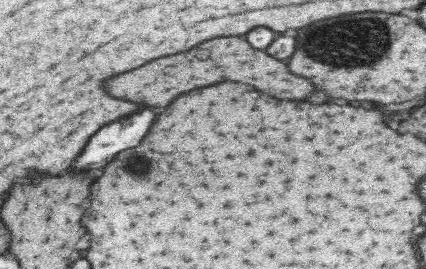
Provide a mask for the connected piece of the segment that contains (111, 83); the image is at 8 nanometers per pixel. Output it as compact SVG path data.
M219 36L219 38L207 40L205 44L199 44L197 48L191 48L189 52L153 60L137 70L109 78L103 86L103 90L119 100L145 102L149 106L167 106L183 92L219 84L219 82L227 82L227 80L251 84L257 90L263 90L271 96L283 96L285 100L301 100L307 94L315 92L315 88L313 88L313 84L309 84L309 80L291 76L285 62L267 56L263 50L251 48L249 42L243 40L241 36L231 36L231 38Z

